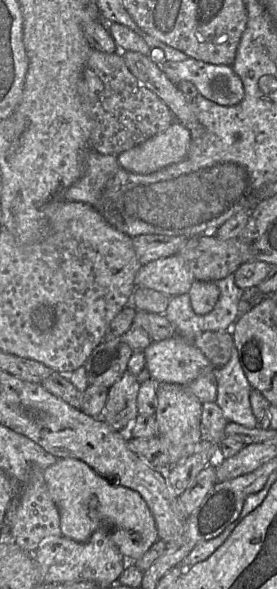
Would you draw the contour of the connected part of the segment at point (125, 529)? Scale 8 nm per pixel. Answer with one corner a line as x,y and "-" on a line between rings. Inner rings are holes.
75,458
58,459
43,471
50,497
60,514
62,535
76,542
86,542
96,531
104,531
111,538
126,561
134,562
158,540
158,532
151,511
139,493
114,484
96,473
88,464

